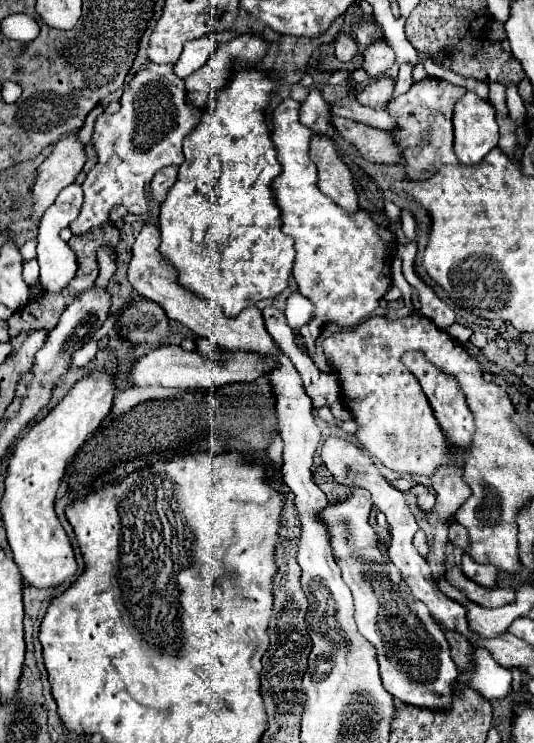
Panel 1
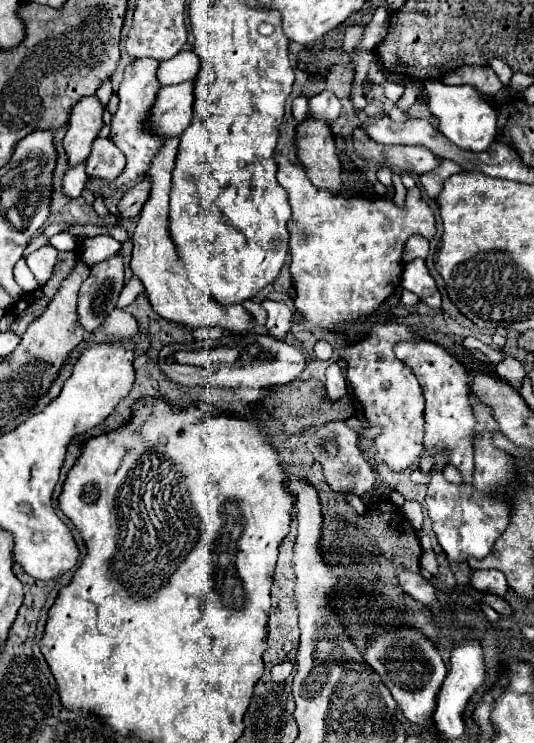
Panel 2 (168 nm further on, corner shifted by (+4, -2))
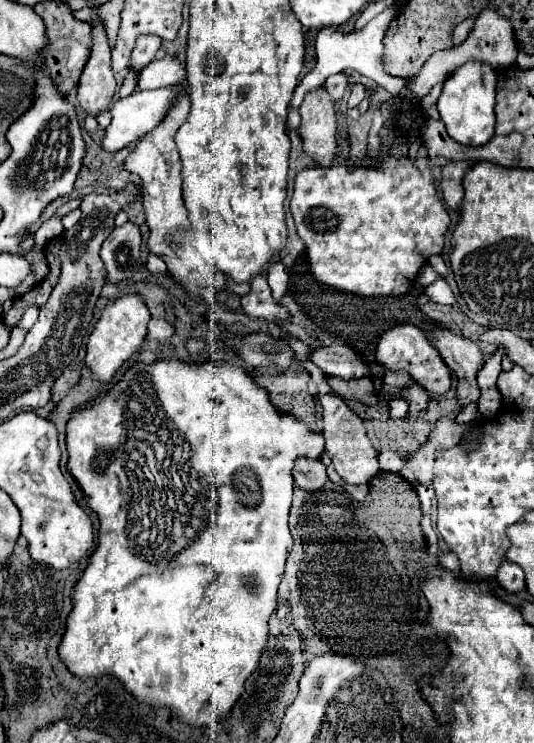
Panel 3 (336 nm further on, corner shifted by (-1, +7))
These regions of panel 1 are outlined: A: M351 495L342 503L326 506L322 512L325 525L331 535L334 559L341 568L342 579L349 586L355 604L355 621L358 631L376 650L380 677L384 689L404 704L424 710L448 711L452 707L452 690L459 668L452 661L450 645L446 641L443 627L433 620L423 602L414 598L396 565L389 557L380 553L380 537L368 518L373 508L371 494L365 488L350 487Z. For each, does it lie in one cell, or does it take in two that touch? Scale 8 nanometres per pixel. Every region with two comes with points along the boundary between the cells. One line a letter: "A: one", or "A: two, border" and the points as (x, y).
A: one

